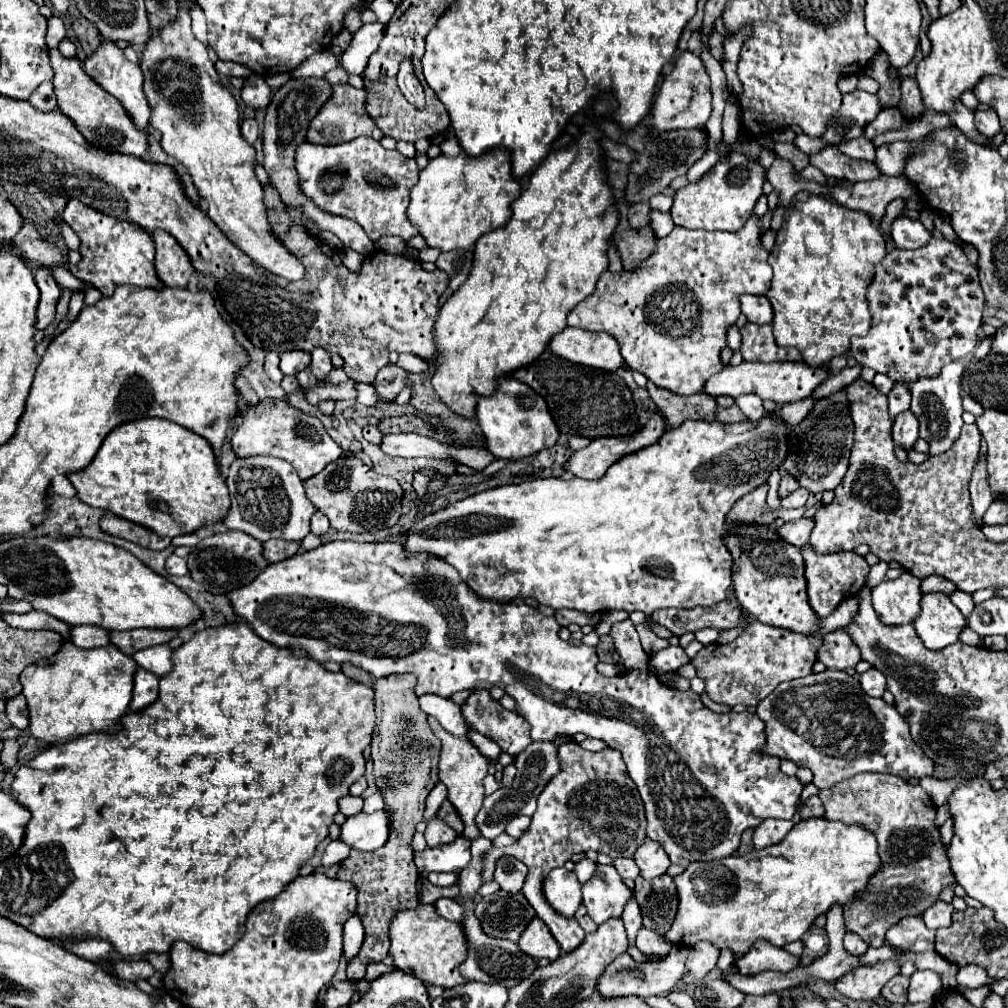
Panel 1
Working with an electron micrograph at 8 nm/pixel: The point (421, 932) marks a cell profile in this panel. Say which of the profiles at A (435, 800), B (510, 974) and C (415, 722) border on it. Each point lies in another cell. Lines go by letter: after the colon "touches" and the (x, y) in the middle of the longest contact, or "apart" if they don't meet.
A: apart
B: touches (466, 952)
C: touches (389, 925)

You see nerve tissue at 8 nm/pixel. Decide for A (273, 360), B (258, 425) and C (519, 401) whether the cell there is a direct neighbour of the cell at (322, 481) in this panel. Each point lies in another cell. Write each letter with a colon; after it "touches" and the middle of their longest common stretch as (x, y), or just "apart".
A: apart
B: touches (322, 468)
C: apart

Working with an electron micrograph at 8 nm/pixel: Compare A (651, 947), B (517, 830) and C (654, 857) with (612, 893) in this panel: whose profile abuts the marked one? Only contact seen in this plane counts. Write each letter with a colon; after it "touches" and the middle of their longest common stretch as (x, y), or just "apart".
A: apart
B: apart
C: apart

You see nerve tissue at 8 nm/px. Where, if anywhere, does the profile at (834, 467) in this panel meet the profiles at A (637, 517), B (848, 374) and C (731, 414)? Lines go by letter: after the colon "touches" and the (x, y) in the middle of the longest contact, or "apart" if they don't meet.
A: touches (786, 447)
B: touches (831, 393)
C: apart

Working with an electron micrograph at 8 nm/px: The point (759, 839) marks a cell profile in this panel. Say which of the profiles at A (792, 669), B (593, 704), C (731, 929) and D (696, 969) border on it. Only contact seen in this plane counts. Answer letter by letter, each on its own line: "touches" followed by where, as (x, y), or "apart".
A: apart
B: touches (772, 818)
C: touches (775, 843)
D: apart

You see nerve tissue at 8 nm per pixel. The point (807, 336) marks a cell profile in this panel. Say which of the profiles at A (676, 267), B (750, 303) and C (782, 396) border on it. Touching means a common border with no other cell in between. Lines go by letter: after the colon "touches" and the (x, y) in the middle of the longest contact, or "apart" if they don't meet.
A: touches (771, 273)
B: touches (772, 308)
C: touches (813, 367)

